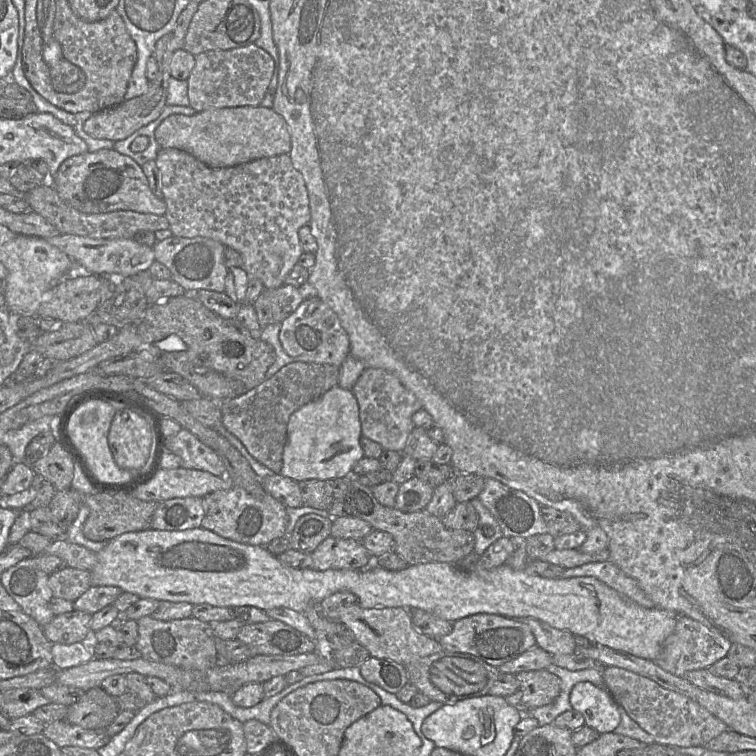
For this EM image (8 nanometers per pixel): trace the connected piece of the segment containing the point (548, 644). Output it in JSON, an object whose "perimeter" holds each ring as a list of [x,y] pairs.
{"perimeter":[[[534,618],[516,619],[527,624],[535,636],[537,646],[550,655],[573,654],[576,648],[575,636],[568,631],[559,630]]]}

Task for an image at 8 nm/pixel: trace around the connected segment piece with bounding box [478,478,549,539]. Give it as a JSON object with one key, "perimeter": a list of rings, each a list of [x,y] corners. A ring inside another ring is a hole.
{"perimeter":[[[492,478],[484,479],[484,488],[478,498],[499,524],[505,537],[529,538],[549,533],[541,513],[541,505],[522,491],[512,489]]]}

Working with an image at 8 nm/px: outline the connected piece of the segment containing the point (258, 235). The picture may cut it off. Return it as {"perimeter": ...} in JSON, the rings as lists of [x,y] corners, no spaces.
{"perimeter":[[[161,148],[156,158],[161,173],[162,197],[173,236],[183,238],[206,237],[237,250],[243,258],[243,268],[249,277],[260,279],[265,289],[276,289],[304,252],[299,229],[309,225],[311,213],[308,191],[302,174],[292,164],[289,154],[259,158],[225,168],[211,168],[187,151]]]}

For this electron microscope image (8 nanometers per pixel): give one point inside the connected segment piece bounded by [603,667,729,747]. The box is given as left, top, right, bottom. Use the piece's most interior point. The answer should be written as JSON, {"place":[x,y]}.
{"place":[672,719]}

